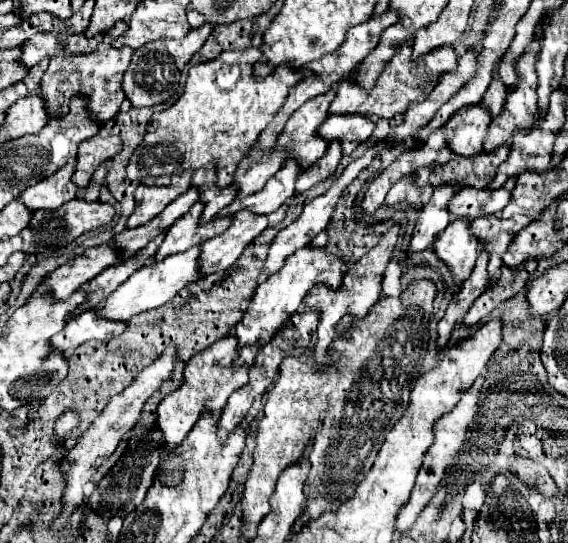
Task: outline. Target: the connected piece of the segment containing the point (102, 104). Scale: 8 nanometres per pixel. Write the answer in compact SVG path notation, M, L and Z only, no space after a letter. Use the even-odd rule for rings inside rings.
M106 44L106 50L100 48L90 54L74 54L74 58L52 58L40 82L40 94L46 100L50 116L64 116L68 112L72 94L84 92L90 96L90 112L94 114L94 118L98 122L112 120L124 100L122 78L132 58L132 52L134 50L130 48L112 48L110 44Z

